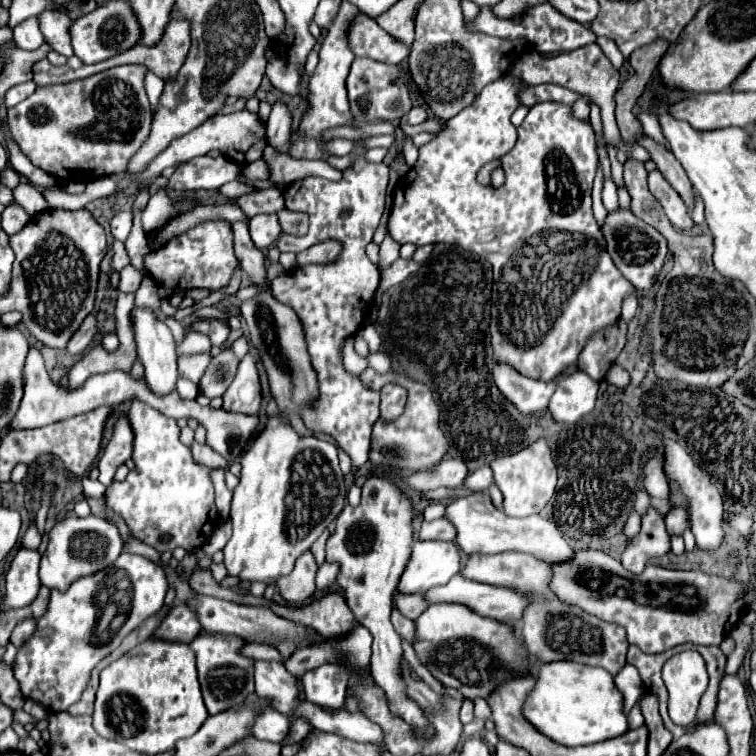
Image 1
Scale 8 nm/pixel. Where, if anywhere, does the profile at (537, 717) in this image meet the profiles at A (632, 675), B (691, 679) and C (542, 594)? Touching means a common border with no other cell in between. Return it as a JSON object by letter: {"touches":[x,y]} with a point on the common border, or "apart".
{"A":{"touches":[620,695]},"B":"apart","C":{"touches":[578,663]}}

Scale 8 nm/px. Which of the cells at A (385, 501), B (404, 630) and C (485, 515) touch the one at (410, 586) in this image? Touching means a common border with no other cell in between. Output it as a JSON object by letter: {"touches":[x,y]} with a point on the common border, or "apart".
{"A":{"touches":[406,564]},"B":"apart","C":{"touches":[459,548]}}

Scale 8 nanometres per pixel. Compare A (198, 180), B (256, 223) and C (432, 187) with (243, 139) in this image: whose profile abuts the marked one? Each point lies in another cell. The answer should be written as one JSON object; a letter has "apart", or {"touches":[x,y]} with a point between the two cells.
{"A":{"touches":[231,159]},"B":"apart","C":"apart"}

